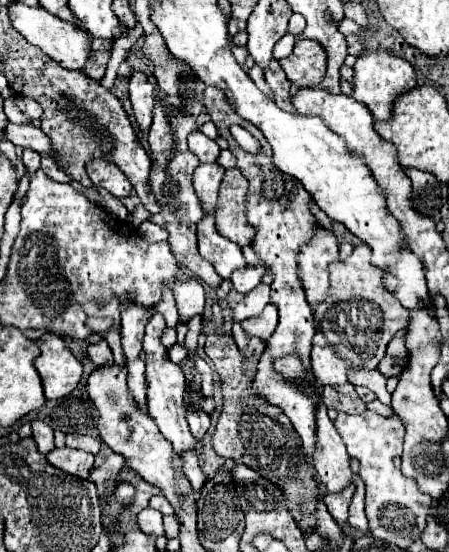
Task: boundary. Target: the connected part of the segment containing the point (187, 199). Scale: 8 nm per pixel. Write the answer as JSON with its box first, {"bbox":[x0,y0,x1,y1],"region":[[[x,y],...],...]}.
{"bbox":[148,95,222,291],"region":[[[158,95],[148,143],[150,143],[152,163],[154,163],[152,175],[150,175],[150,185],[156,195],[158,205],[162,207],[162,213],[152,215],[152,221],[170,233],[168,243],[170,243],[170,249],[172,249],[176,261],[184,269],[190,269],[194,275],[198,275],[204,283],[208,283],[216,291],[222,285],[222,279],[218,277],[218,273],[214,273],[214,267],[208,261],[202,261],[202,255],[198,253],[198,247],[196,247],[196,223],[198,223],[198,219],[202,219],[204,213],[202,213],[202,203],[200,203],[200,199],[194,191],[194,185],[192,185],[192,173],[200,165],[200,161],[198,161],[198,157],[194,157],[194,153],[190,153],[190,149],[186,145],[188,133],[192,133],[196,129],[198,129],[198,125],[196,125],[194,117],[186,117],[178,111],[166,113],[160,105],[160,95]]]}

